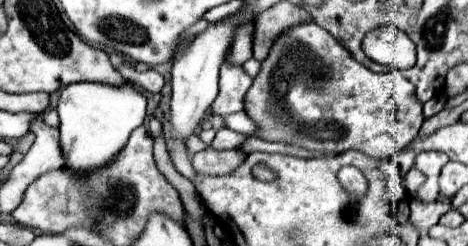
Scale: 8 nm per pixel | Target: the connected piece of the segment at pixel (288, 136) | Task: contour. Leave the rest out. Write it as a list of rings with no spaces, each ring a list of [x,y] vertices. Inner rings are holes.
[[[300,23],[278,35],[274,45],[270,47],[268,57],[262,61],[252,87],[246,93],[244,111],[258,125],[256,137],[262,137],[266,141],[282,141],[306,147],[310,151],[332,153],[354,149],[368,157],[381,159],[380,173],[392,189],[403,188],[396,155],[418,135],[424,123],[422,105],[414,97],[414,85],[410,81],[398,81],[398,77],[382,77],[382,73],[374,73],[364,65],[352,65],[348,51],[316,23]],[[308,55],[316,59],[306,61]]]

